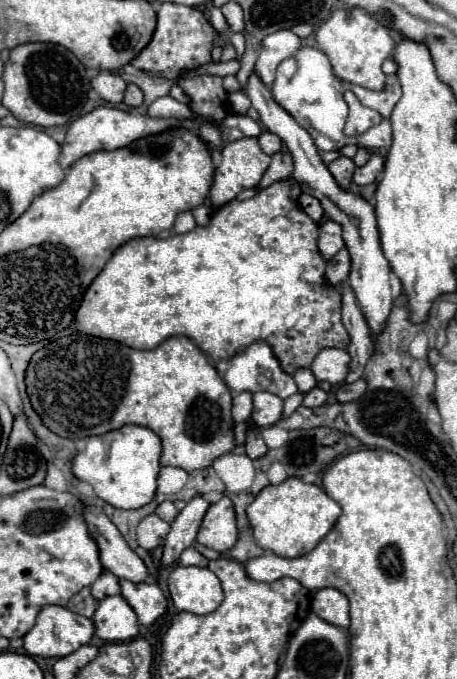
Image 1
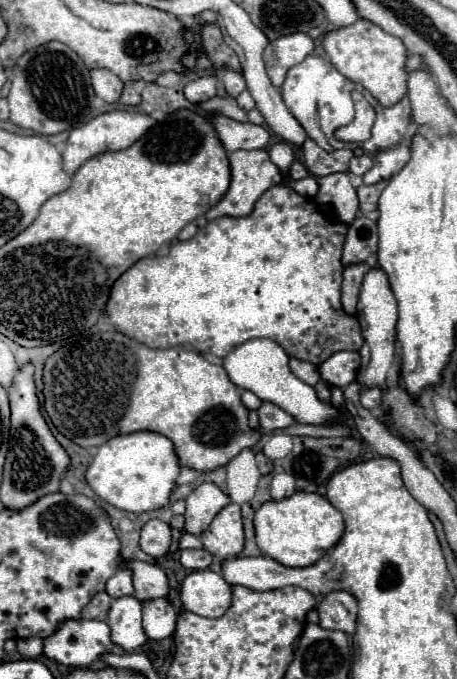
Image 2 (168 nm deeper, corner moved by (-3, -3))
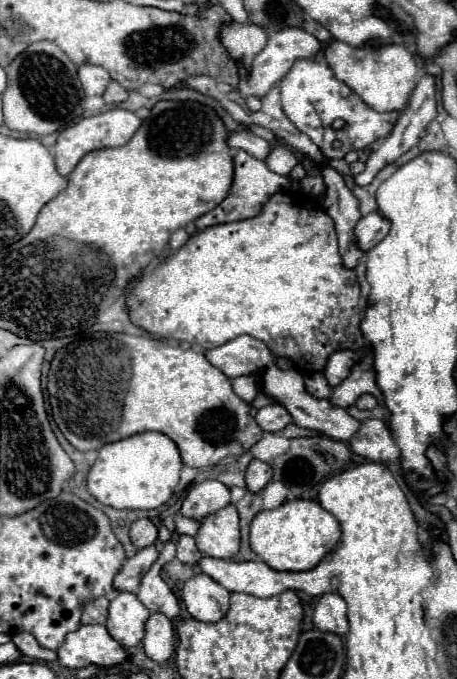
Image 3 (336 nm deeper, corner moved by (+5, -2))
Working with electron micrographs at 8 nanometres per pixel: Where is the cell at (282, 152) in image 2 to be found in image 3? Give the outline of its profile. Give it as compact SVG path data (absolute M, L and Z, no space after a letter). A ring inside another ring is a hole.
M275 147L275 149L271 149L271 153L269 153L269 157L265 159L265 163L267 163L267 167L273 171L273 173L277 173L277 175L289 175L289 171L297 165L297 159L295 159L295 155L287 149L287 147Z

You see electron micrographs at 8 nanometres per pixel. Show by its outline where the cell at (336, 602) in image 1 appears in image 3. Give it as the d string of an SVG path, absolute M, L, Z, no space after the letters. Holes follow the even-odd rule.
M337 593L321 595L317 605L315 605L315 611L313 611L313 625L319 631L345 635L349 631L345 599Z

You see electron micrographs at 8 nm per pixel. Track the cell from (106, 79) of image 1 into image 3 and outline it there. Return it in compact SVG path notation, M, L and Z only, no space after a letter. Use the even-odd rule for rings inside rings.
M81 65L79 67L79 81L87 95L103 95L111 77L103 67L97 65Z

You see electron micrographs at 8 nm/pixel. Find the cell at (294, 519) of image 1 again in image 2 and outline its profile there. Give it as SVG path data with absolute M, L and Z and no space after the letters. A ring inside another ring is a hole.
M295 492L285 500L265 502L255 514L255 536L259 550L289 568L315 564L329 548L339 542L343 530L345 524L341 512L319 494Z

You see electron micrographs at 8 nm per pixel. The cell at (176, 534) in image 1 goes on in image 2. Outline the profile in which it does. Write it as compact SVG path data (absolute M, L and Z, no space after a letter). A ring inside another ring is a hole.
M203 482L187 496L185 510L185 530L191 534L201 534L221 508L225 508L231 498L213 482Z

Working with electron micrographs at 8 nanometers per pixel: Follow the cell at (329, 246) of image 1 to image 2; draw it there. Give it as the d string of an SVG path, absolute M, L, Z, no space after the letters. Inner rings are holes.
M331 174L319 178L319 186L321 192L317 192L317 202L325 206L333 206L339 216L339 222L351 224L359 210L359 200L355 188L349 182L349 174Z

